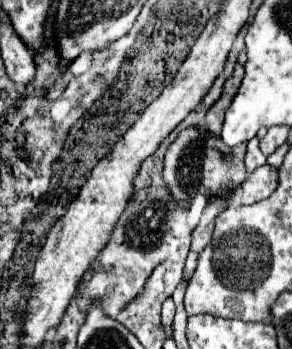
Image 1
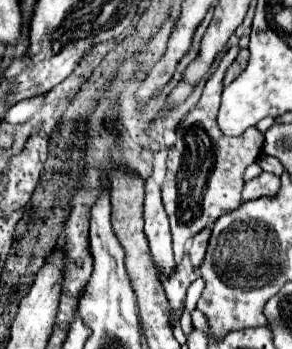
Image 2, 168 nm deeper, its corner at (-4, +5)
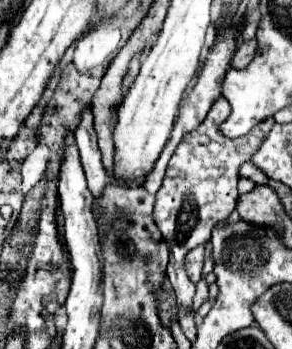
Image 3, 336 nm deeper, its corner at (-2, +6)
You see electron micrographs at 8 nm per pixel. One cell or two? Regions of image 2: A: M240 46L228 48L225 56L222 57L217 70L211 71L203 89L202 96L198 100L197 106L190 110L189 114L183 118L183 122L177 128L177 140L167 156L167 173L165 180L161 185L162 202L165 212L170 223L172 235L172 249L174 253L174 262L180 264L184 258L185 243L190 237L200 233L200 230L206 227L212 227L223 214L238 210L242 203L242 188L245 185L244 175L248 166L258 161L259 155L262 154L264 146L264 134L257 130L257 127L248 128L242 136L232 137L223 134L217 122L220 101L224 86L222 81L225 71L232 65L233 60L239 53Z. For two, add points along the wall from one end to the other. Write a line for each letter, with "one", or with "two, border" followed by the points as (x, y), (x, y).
A: one

